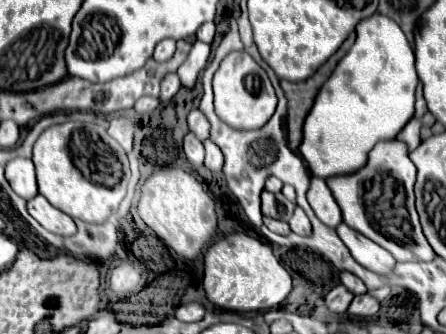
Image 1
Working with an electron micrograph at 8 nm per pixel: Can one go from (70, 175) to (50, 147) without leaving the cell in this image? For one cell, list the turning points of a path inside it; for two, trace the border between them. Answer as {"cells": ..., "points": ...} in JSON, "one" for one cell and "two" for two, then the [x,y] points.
{"cells":"one","points":[[59,163]]}

